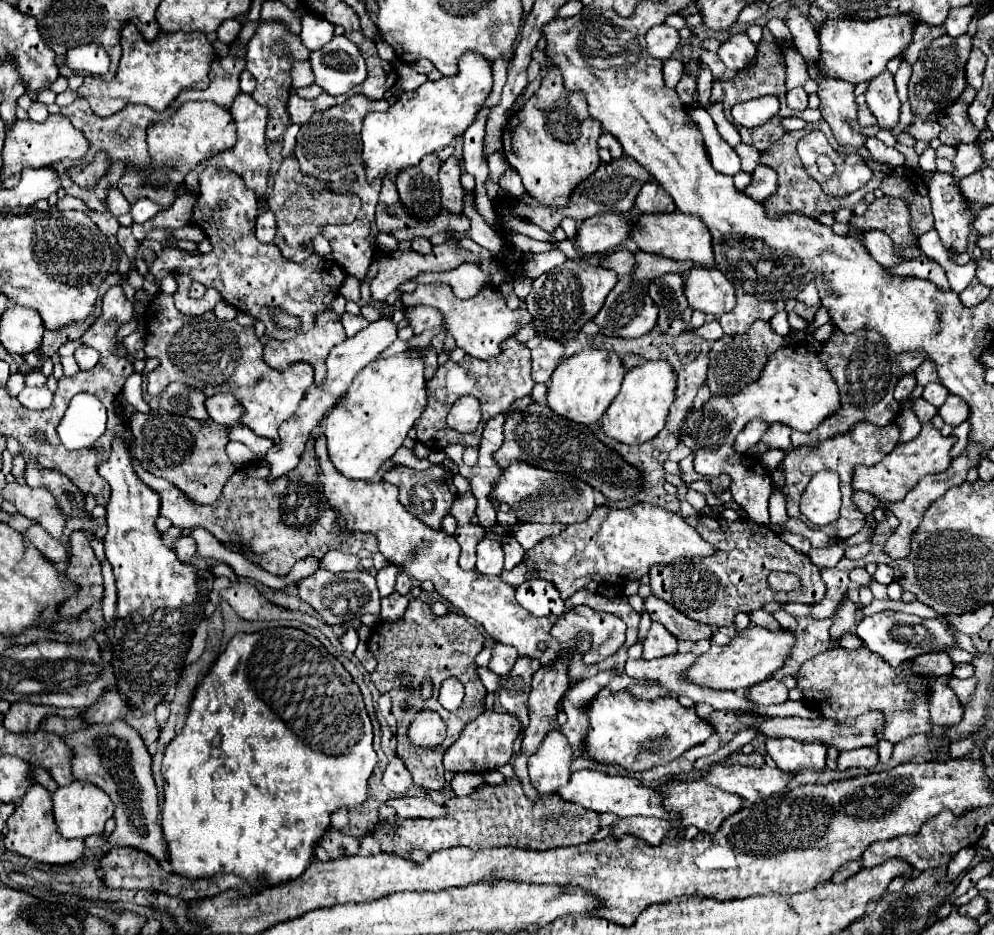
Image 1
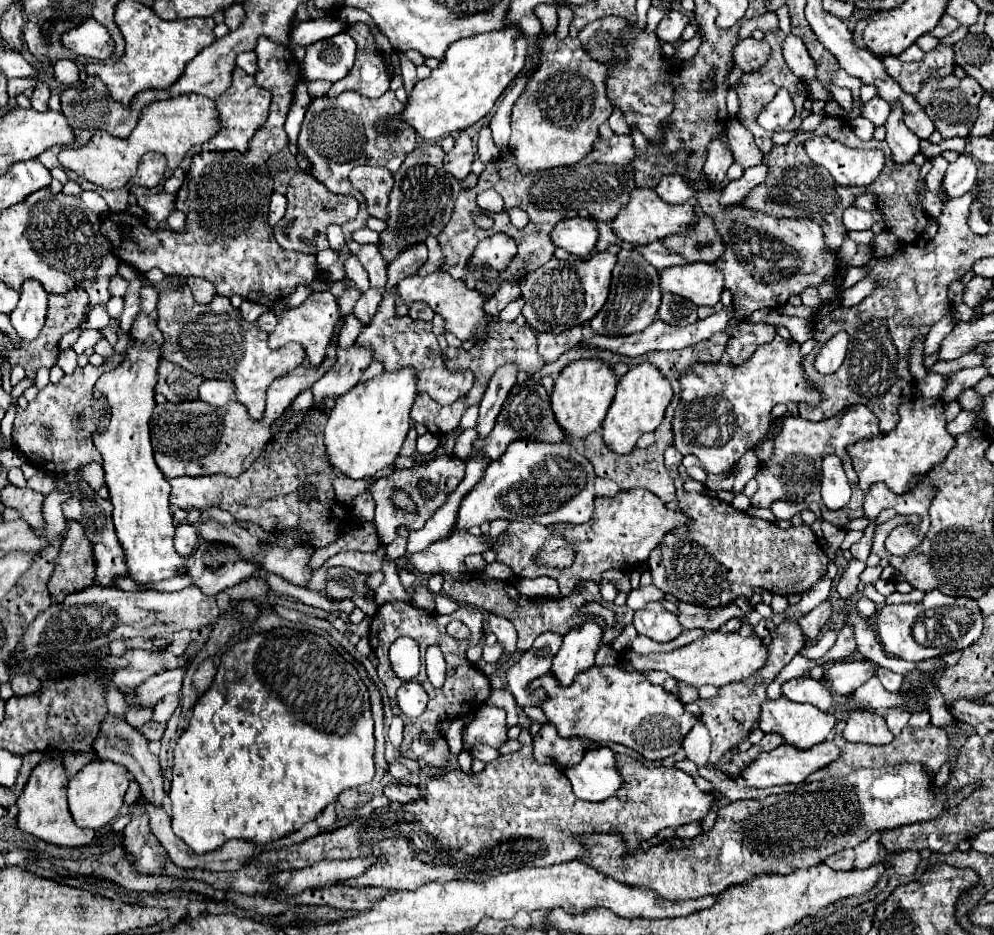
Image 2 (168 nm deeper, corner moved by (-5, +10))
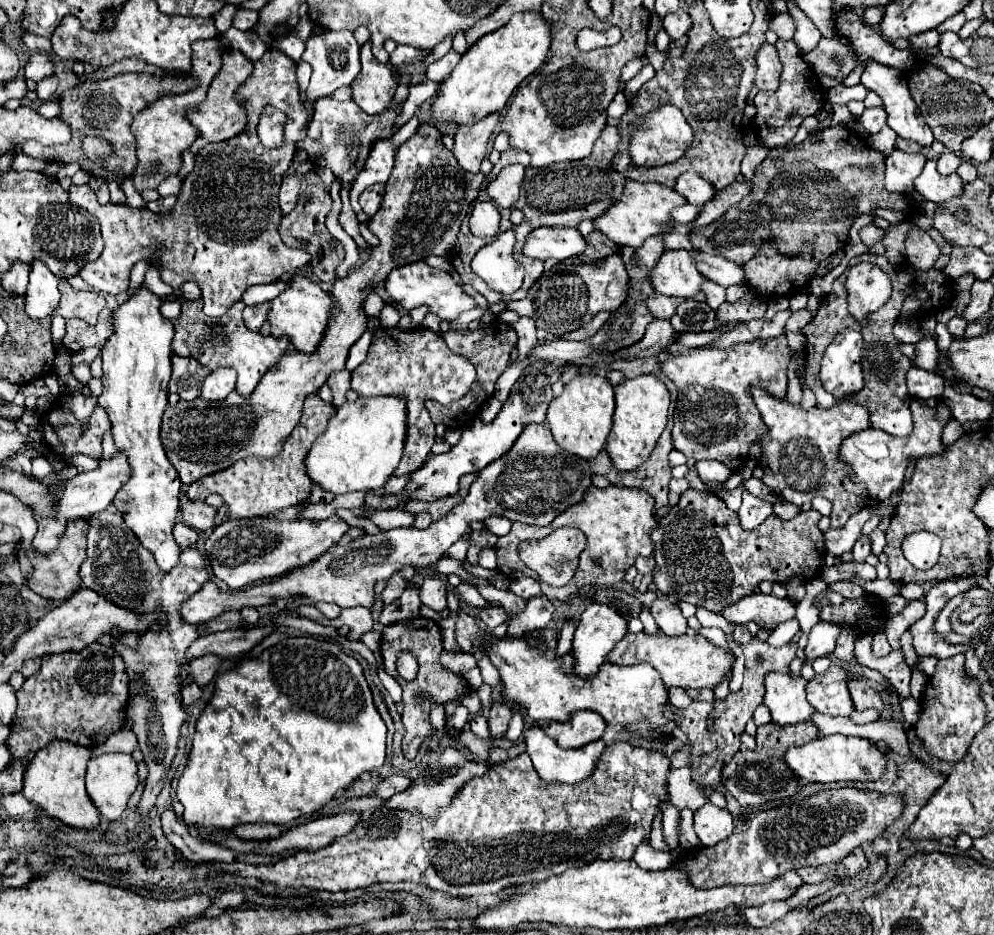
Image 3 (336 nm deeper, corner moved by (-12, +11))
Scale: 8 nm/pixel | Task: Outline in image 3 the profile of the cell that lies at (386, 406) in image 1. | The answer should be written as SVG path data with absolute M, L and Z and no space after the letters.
M378 395L370 399L358 399L354 403L346 401L342 407L336 409L334 417L328 421L326 433L312 445L306 457L308 475L312 477L316 485L332 493L380 489L388 481L388 477L394 473L394 469L398 467L400 457L404 453L404 441L408 433L406 419L408 419L408 409L406 409L404 395Z

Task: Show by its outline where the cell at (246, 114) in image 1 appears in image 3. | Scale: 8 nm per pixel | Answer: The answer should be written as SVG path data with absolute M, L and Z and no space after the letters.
M228 49L224 55L222 55L224 63L222 63L222 69L220 73L214 77L214 81L210 83L208 87L208 95L206 95L206 101L198 103L190 113L188 113L188 119L198 127L198 131L202 133L196 143L190 147L192 153L198 153L198 149L202 149L206 143L218 143L218 141L226 141L226 139L232 139L232 137L238 137L244 129L246 129L246 123L248 123L248 113L244 109L242 103L238 103L236 99L236 91L246 83L246 79L252 75L254 71L254 65L236 49Z

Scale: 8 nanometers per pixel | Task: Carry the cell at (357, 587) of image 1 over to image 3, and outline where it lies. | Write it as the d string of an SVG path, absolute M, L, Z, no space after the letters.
M188 503L182 505L182 519L186 525L196 527L198 531L212 531L214 529L216 509L208 503Z

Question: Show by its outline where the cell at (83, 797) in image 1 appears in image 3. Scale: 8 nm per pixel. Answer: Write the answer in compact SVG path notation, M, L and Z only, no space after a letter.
M106 753L96 759L90 759L88 769L86 769L86 791L88 791L88 797L94 803L94 807L108 821L116 821L124 813L126 803L138 785L136 771L138 771L138 767L136 767L134 759L126 753Z

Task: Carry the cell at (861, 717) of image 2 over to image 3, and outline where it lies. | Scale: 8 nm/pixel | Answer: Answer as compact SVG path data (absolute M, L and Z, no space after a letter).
M852 679L848 683L848 689L850 689L850 695L852 695L852 701L854 701L854 709L856 711L866 711L866 709L884 711L884 703L882 703L880 695L872 687L868 687L866 681Z

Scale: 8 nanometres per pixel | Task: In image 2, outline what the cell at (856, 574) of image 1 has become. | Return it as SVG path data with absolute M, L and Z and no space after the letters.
M871 522L871 524L869 524L869 528L865 528L863 538L851 546L851 554L853 554L855 558L859 558L859 560L863 560L863 562L867 560L867 556L871 554L873 534L875 534L875 522Z

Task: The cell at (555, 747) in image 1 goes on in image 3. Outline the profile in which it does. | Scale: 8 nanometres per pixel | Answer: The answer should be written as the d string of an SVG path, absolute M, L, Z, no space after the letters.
M576 711L568 723L550 723L544 731L564 749L580 749L600 739L606 723L592 711Z

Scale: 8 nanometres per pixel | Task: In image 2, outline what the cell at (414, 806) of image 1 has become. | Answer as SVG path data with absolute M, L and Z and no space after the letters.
M387 784L383 788L383 794L389 800L397 800L397 802L413 802L421 798L421 790L417 786L407 786L407 784Z

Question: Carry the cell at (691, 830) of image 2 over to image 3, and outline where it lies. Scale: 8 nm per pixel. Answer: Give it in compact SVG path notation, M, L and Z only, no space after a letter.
M706 803L694 813L694 831L702 845L716 845L732 833L732 813L728 809L718 809Z

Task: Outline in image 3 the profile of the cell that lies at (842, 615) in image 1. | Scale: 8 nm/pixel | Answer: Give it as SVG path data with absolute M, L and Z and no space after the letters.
M860 537L860 539L856 541L854 549L852 549L854 561L856 561L856 563L864 563L870 553L872 553L872 551L870 551L870 539L868 539L868 537Z

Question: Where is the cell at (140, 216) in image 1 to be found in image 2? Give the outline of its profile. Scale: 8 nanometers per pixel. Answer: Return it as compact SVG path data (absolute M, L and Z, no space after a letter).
M159 192L155 196L141 196L139 198L139 206L149 212L157 222L165 222L169 212L173 210L173 204L175 204L175 196L173 194L165 194L165 192Z

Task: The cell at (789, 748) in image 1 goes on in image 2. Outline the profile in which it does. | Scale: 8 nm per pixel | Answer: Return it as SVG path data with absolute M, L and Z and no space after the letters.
M781 696L777 700L765 700L761 704L761 716L759 716L759 728L763 732L777 732L785 738L787 744L793 744L797 748L811 748L815 744L825 742L835 726L835 716L833 714L825 714L819 708L813 708L809 704L797 704L791 702L789 698Z

